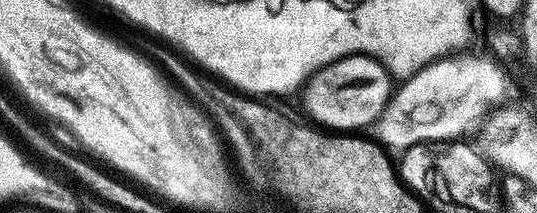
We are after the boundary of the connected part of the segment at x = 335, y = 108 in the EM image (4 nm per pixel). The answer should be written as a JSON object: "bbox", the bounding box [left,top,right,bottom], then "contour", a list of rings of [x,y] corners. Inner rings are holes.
{"bbox":[304,55,392,131],"contour":[[[355,55],[345,57],[328,67],[324,67],[306,83],[304,94],[306,93],[306,109],[315,117],[313,120],[319,126],[330,131],[362,131],[365,125],[373,126],[378,120],[378,116],[386,110],[386,104],[390,102],[392,96],[392,77],[386,72],[385,67],[373,57],[365,55]]]}

